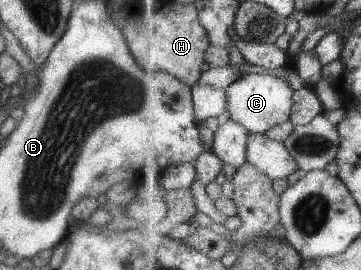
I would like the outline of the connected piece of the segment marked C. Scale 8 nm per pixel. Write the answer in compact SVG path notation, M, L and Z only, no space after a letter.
M269 74L240 75L226 90L228 97L227 117L255 134L267 133L269 130L291 120L297 92L283 78L269 76Z

